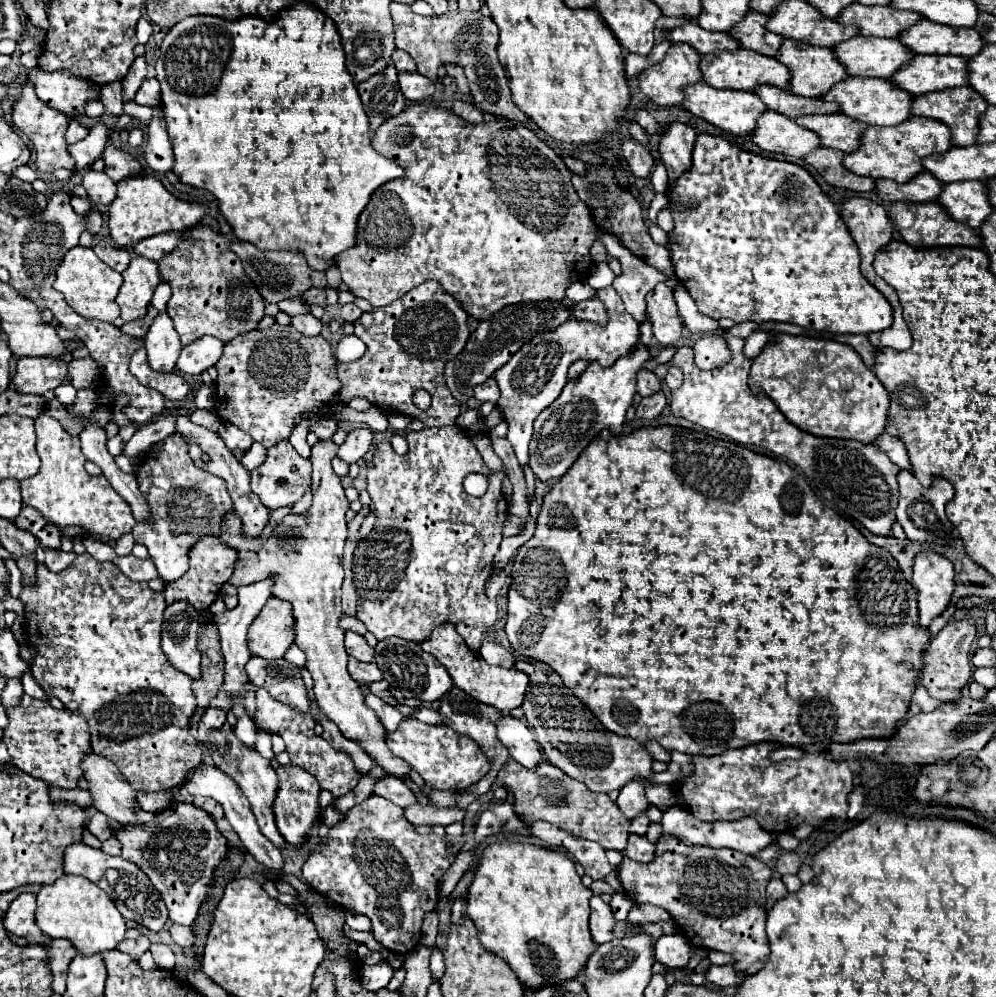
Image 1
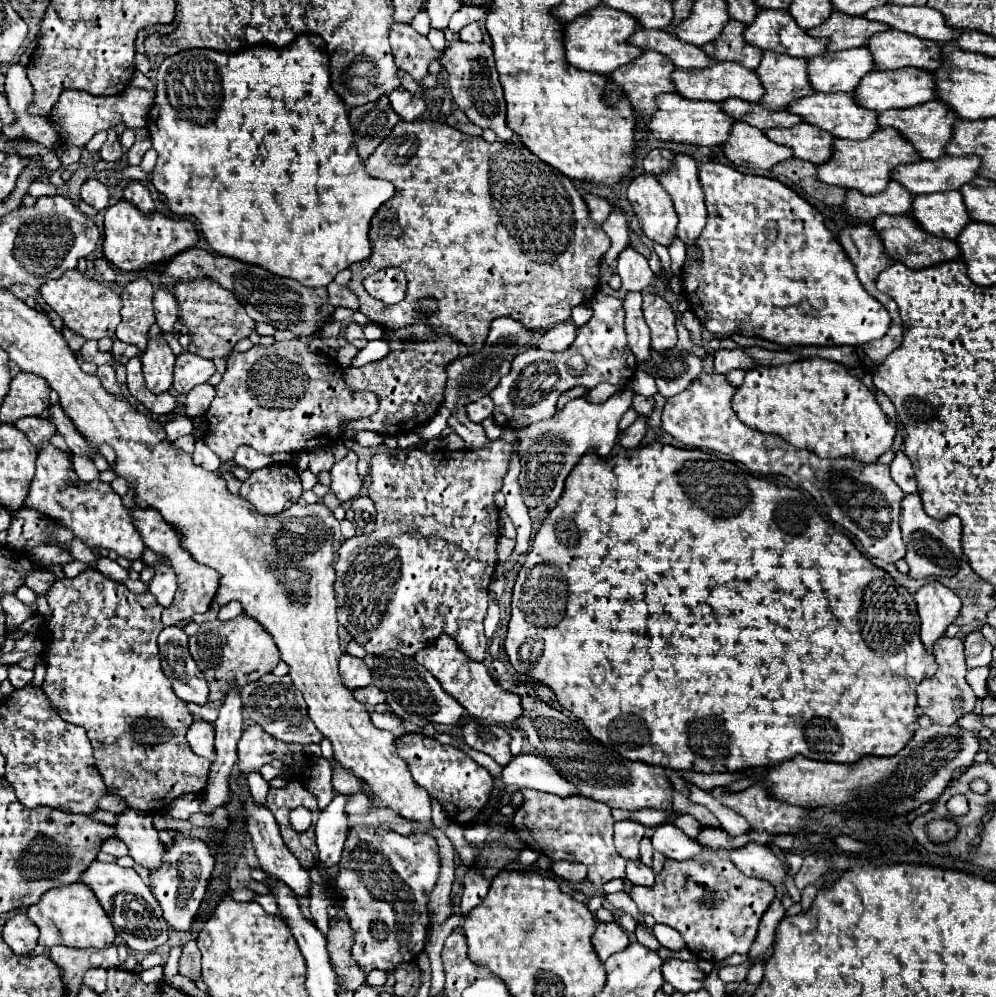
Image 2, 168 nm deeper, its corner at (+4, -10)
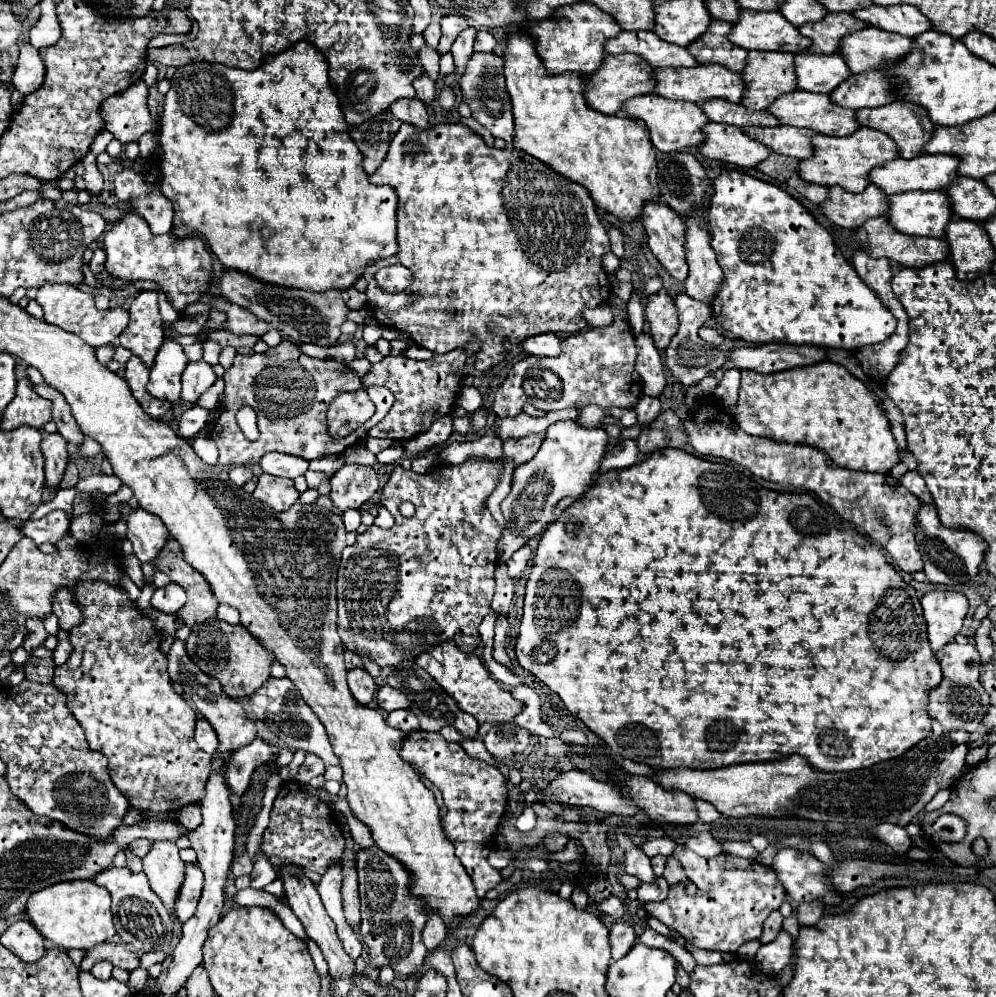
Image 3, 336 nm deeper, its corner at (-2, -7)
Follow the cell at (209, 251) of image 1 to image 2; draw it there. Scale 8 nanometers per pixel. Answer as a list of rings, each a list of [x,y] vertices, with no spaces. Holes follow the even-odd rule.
[[[209,280],[179,282],[173,292],[179,302],[179,320],[191,334],[195,354],[203,358],[217,358],[217,356],[227,358],[233,346],[241,338],[247,338],[255,328],[255,322],[247,318],[247,312],[243,310],[243,306],[239,306],[237,298],[229,290],[223,290],[217,282]]]

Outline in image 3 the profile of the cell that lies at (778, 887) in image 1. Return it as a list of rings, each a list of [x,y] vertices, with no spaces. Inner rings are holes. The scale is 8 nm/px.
[[[773,911],[773,913],[767,917],[765,925],[763,925],[763,935],[759,937],[759,941],[761,941],[761,943],[771,943],[771,941],[775,941],[777,935],[779,935],[779,931],[781,931],[781,923],[783,923],[781,911]]]

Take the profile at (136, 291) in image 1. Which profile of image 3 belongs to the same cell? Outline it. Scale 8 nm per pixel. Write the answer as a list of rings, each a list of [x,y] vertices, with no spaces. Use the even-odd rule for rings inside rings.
[[[141,291],[129,307],[129,315],[131,321],[127,329],[119,335],[119,343],[131,349],[135,355],[139,355],[143,363],[151,367],[165,339],[163,321],[159,315],[157,291]]]

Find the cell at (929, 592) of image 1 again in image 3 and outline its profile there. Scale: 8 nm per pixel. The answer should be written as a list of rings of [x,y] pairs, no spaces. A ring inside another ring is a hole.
[[[935,589],[921,597],[921,605],[927,621],[931,649],[939,651],[961,631],[969,603],[963,593]]]

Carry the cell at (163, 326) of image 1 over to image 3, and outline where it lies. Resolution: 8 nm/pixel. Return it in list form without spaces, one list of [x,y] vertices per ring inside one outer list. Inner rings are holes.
[[[165,339],[161,345],[155,363],[151,367],[151,379],[147,383],[147,391],[165,401],[177,401],[181,393],[181,373],[187,365],[187,357],[179,343]]]

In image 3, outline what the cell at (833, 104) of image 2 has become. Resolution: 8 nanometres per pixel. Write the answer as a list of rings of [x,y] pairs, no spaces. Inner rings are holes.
[[[793,91],[787,95],[781,95],[775,99],[775,103],[769,107],[769,113],[781,119],[783,125],[793,125],[793,127],[807,127],[813,129],[815,133],[823,135],[833,135],[833,137],[845,137],[853,135],[861,125],[857,123],[857,111],[849,111],[845,107],[837,107],[829,95],[817,95],[817,93],[807,93],[807,91]]]

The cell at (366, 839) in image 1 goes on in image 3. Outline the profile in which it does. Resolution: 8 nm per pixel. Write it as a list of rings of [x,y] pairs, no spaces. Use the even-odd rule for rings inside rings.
[[[377,845],[363,849],[363,855],[357,859],[357,873],[363,905],[359,933],[369,955],[369,965],[377,969],[389,965],[395,969],[397,977],[407,979],[421,967],[427,955],[421,939],[427,915],[421,911],[421,899],[409,895],[409,873],[405,873],[405,867],[401,867],[393,855],[381,851]]]

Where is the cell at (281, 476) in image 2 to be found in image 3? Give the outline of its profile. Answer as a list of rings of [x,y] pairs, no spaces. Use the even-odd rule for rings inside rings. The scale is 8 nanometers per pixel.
[[[263,473],[263,475],[259,475],[253,497],[259,499],[261,503],[269,505],[275,511],[287,511],[293,503],[297,503],[299,491],[295,489],[293,479],[281,479],[281,477]]]

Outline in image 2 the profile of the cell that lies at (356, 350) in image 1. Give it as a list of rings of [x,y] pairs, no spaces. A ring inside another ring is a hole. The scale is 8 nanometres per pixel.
[[[373,340],[367,344],[367,348],[363,352],[357,354],[357,358],[353,360],[353,366],[365,366],[369,362],[375,362],[375,360],[383,360],[385,356],[391,354],[391,346],[385,342],[385,340]]]

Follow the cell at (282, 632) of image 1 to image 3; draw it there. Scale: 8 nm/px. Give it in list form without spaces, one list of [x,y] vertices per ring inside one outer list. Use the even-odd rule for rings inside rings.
[[[215,617],[193,627],[187,639],[187,653],[203,673],[219,679],[223,691],[231,699],[241,699],[257,691],[269,679],[269,667],[275,661],[273,653],[267,647],[261,647],[257,639],[253,639],[253,635],[245,631],[245,627],[241,627],[239,623],[231,625]]]

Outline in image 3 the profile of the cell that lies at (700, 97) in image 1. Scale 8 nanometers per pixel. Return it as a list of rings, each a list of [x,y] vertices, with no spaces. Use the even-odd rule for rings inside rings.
[[[649,93],[649,95],[639,95],[639,97],[629,99],[623,109],[625,109],[627,117],[645,121],[645,125],[651,133],[651,143],[663,153],[671,153],[671,151],[677,153],[687,147],[699,147],[705,141],[703,127],[705,127],[705,123],[709,123],[709,119],[705,119],[705,111],[701,111],[701,107],[697,103],[661,99],[661,95]]]

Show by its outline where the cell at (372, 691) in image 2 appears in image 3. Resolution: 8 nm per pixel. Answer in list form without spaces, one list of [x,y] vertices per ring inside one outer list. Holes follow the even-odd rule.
[[[389,685],[379,687],[379,691],[377,691],[377,703],[379,703],[379,707],[385,709],[385,711],[393,711],[393,709],[405,709],[405,707],[409,707],[407,697],[405,697],[401,691],[397,691],[397,689],[389,687]]]

